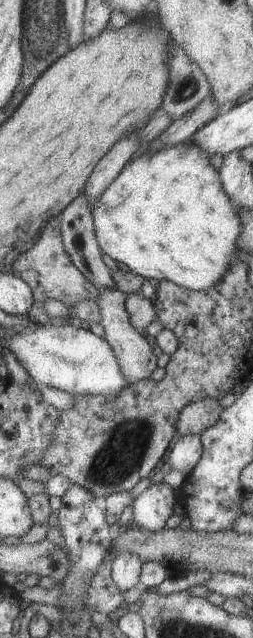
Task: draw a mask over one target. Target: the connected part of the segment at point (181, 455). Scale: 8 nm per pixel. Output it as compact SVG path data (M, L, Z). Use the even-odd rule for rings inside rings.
M199 435L183 436L172 447L168 462L173 470L182 472L187 476L191 474L201 460L203 450L202 439Z

